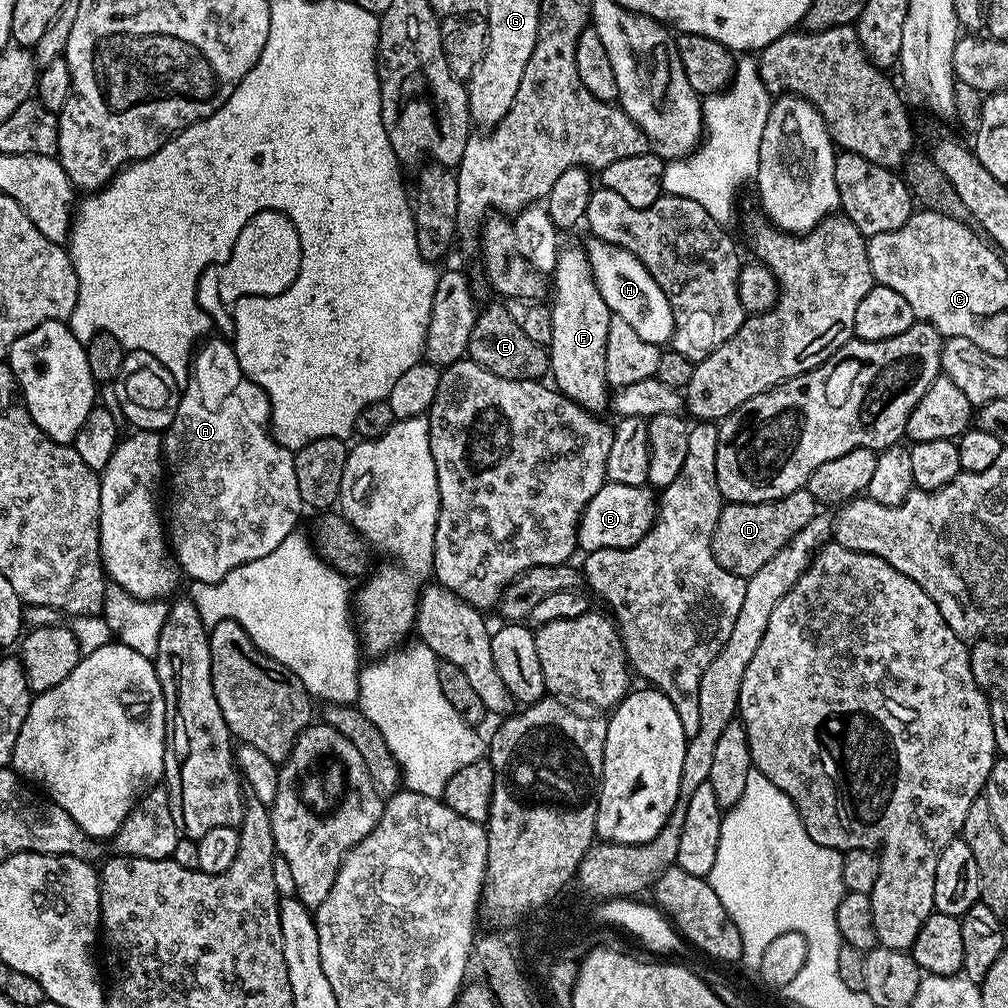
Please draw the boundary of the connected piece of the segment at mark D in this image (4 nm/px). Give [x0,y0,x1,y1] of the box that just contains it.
[712,487,818,577]

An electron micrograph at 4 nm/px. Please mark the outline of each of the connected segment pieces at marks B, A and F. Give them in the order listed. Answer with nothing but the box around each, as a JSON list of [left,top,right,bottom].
[[576,482,658,554],[162,339,302,584],[548,247,613,414]]

